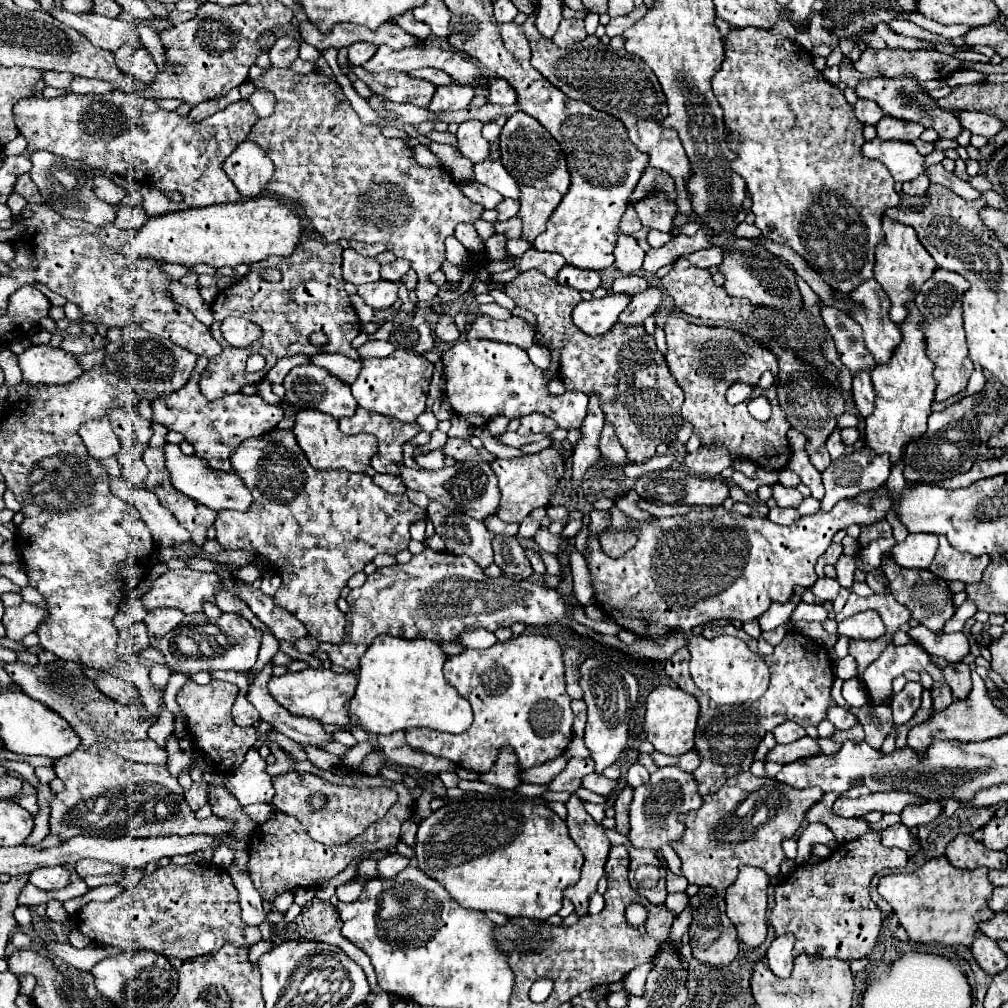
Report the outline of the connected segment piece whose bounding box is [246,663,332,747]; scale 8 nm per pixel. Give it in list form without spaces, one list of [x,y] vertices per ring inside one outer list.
[[[268,663],[254,679],[254,683],[250,685],[250,691],[246,695],[246,699],[256,707],[256,711],[260,713],[260,719],[270,723],[276,731],[284,733],[286,737],[290,737],[292,741],[300,743],[300,745],[312,745],[312,747],[322,747],[326,743],[332,741],[332,735],[324,731],[322,723],[316,723],[312,719],[304,719],[304,717],[296,717],[290,711],[286,711],[284,707],[280,707],[274,697],[268,691],[268,681],[272,677],[272,665]]]

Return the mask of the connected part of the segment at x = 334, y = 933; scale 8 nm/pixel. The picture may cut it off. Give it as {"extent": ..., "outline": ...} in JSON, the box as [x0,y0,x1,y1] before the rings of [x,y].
{"extent":[296,897,378,989],"outline":[[[314,897],[310,907],[308,905],[302,907],[300,915],[296,917],[296,923],[298,923],[298,933],[304,939],[332,943],[344,949],[356,963],[360,963],[360,967],[368,977],[370,987],[378,989],[376,973],[374,973],[374,967],[370,965],[370,959],[354,943],[350,943],[340,935],[340,917],[336,913],[336,907],[330,901],[320,901],[318,897]]]}

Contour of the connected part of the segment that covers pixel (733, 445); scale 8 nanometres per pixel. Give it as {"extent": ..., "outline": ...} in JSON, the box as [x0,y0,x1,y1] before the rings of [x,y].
{"extent":[664,317,790,471],"outline":[[[670,317],[664,323],[668,343],[668,367],[676,383],[684,391],[682,417],[694,425],[694,433],[700,435],[702,445],[724,445],[736,457],[746,457],[760,467],[780,471],[790,459],[790,447],[786,433],[790,423],[776,399],[776,385],[770,387],[772,415],[766,423],[756,421],[748,413],[748,403],[728,405],[724,395],[734,383],[758,385],[758,379],[768,369],[778,369],[776,357],[768,349],[760,349],[752,339],[746,339],[740,331],[728,327],[700,327],[690,325],[682,317]]]}

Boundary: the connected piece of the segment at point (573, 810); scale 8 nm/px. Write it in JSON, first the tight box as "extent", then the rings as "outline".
{"extent":[564,795,610,917],"outline":[[[572,795],[572,797],[568,799],[566,809],[568,809],[568,817],[566,817],[568,831],[570,831],[570,837],[576,841],[576,845],[578,845],[578,847],[582,849],[582,853],[584,853],[584,867],[582,867],[582,877],[580,877],[580,881],[578,881],[576,885],[568,887],[568,889],[564,891],[564,897],[568,897],[568,899],[574,903],[576,913],[582,917],[582,915],[588,913],[588,897],[596,891],[596,885],[598,885],[600,877],[604,875],[604,863],[606,863],[608,851],[610,851],[610,841],[608,841],[608,837],[606,837],[606,833],[604,833],[604,827],[602,827],[600,823],[596,823],[596,821],[586,813],[582,801],[580,801],[576,795]]]}

